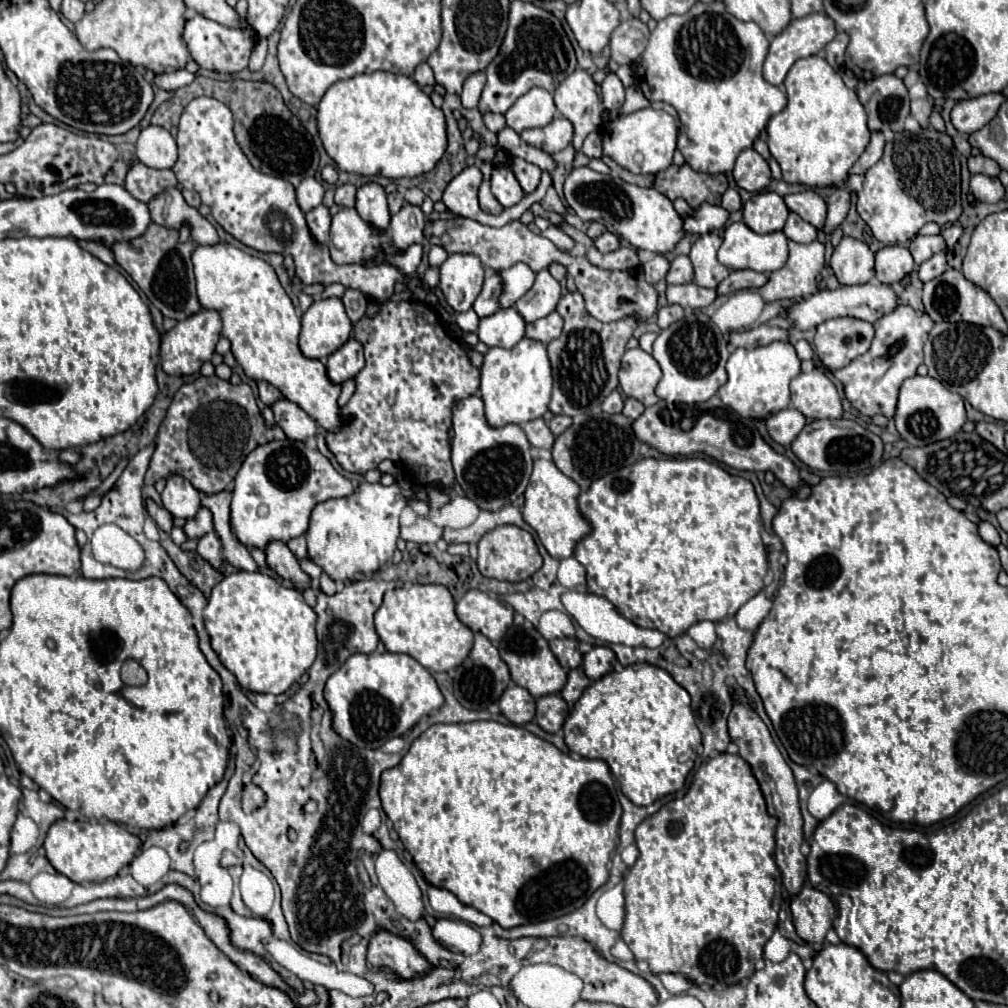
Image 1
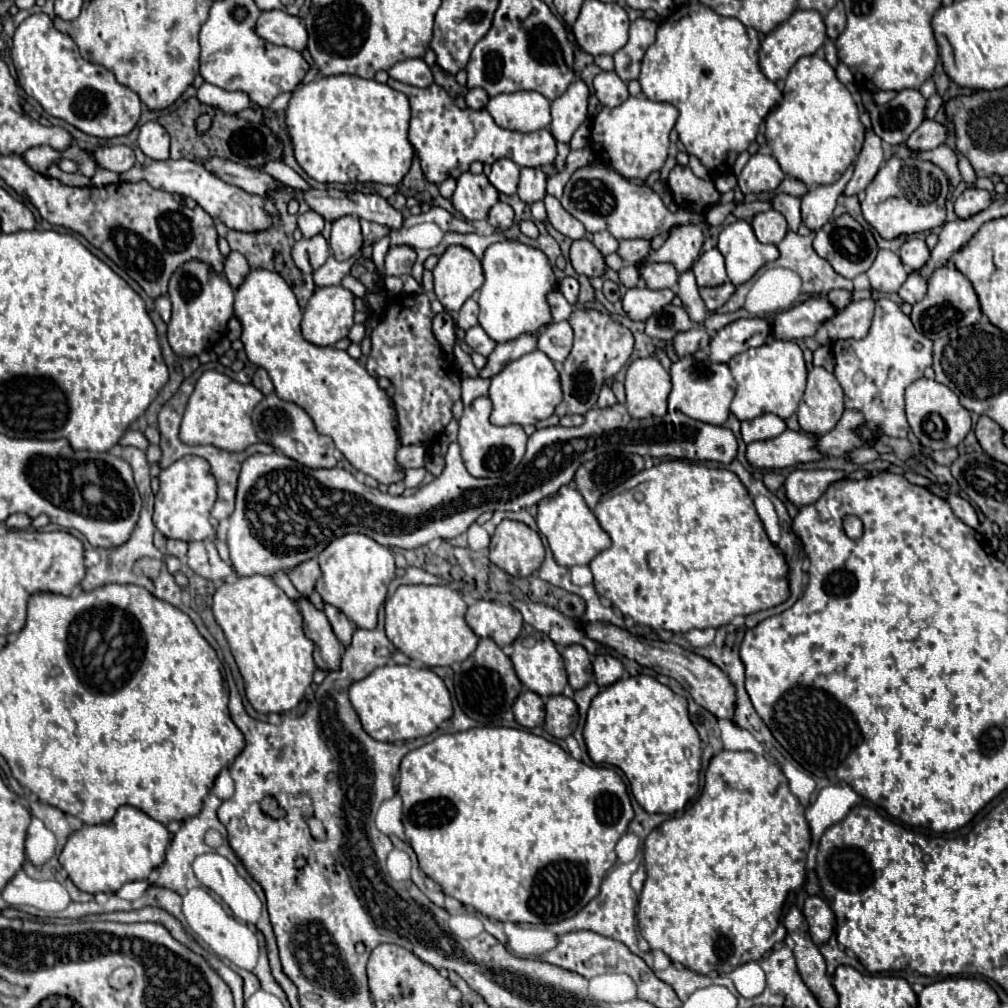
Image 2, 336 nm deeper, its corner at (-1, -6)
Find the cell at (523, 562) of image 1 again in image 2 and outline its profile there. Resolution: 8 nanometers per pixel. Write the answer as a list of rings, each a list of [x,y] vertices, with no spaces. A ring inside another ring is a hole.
[[[503,520],[491,538],[489,558],[511,576],[531,576],[539,570],[545,548],[539,534],[527,524]]]

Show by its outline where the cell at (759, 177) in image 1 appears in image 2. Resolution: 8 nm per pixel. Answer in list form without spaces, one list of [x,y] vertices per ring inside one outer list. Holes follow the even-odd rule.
[[[757,152],[745,164],[745,168],[739,176],[739,188],[743,194],[773,192],[781,184],[783,178],[785,178],[785,174],[783,174],[779,162],[773,156]]]

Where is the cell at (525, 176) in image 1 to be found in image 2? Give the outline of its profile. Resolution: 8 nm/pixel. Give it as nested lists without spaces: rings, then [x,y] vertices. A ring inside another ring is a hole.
[[[521,168],[517,194],[525,204],[533,204],[537,200],[545,198],[545,180],[547,176],[541,172],[541,168]]]

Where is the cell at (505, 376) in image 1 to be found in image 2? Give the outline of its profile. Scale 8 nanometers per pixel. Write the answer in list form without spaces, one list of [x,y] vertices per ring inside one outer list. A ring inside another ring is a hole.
[[[533,350],[519,360],[507,364],[493,380],[489,388],[489,398],[493,402],[491,422],[497,426],[507,424],[535,424],[539,420],[549,418],[555,412],[557,404],[563,400],[559,372],[555,370],[553,362],[541,350]]]

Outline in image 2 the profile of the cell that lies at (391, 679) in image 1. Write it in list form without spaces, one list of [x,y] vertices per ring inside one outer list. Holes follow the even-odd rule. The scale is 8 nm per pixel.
[[[403,664],[381,666],[351,686],[349,700],[361,718],[363,730],[381,742],[427,736],[435,732],[443,720],[453,716],[449,690],[429,668],[413,668]]]

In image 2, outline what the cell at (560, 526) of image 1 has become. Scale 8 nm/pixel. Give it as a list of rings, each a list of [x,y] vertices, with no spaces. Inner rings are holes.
[[[563,486],[557,494],[551,498],[543,498],[539,502],[539,514],[537,514],[537,526],[541,534],[547,538],[549,548],[553,550],[553,556],[559,566],[577,566],[577,564],[589,564],[599,552],[607,550],[611,546],[609,534],[601,528],[593,512],[583,502],[583,496],[575,486]]]

